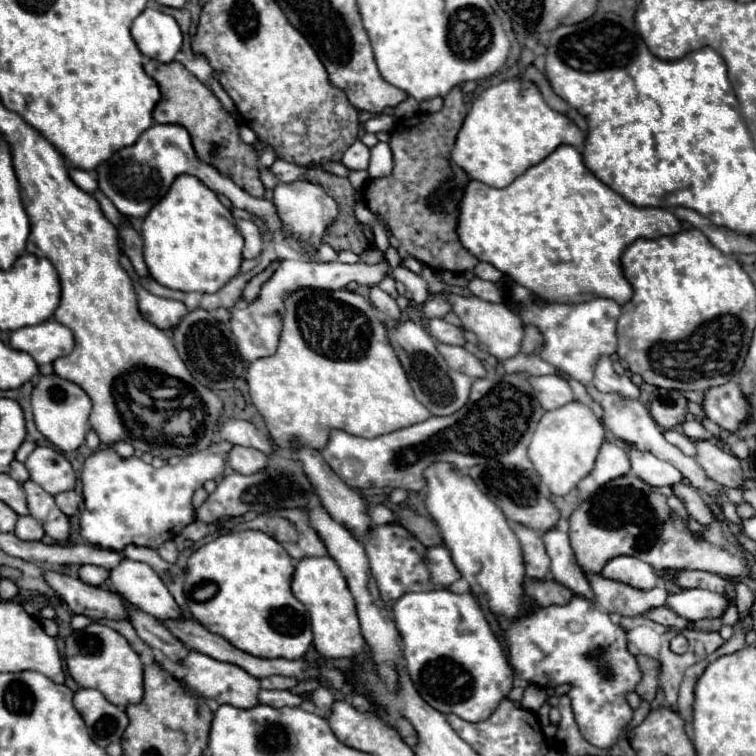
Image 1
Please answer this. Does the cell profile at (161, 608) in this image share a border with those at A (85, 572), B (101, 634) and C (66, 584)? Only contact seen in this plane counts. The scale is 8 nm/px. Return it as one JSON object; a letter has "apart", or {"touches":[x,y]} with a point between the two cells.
{"A":{"touches":[108,578]},"B":"apart","C":{"touches":[116,592]}}

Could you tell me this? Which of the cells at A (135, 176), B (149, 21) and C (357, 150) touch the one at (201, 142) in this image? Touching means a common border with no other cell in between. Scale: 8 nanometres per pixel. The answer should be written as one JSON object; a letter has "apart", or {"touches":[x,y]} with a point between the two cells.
{"A":{"touches":[205,162]},"B":{"touches":[159,60]},"C":"apart"}

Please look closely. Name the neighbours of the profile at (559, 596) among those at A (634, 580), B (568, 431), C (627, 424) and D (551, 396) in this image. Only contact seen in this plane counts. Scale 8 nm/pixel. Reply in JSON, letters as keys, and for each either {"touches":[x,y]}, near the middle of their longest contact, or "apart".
{"A":"apart","B":"apart","C":"apart","D":"apart"}

